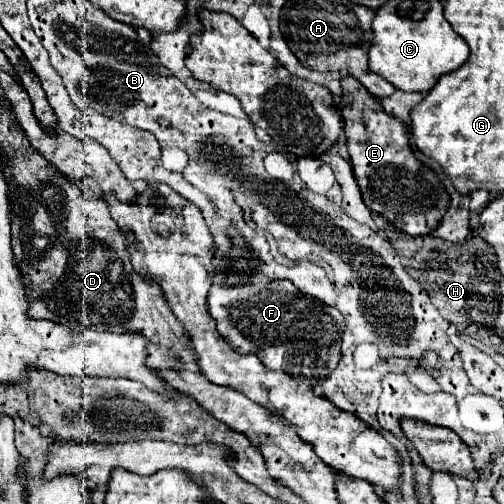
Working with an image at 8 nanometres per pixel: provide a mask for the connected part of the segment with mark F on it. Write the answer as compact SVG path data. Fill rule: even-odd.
M271 281L267 285L219 287L211 285L207 309L217 323L221 337L241 355L257 355L269 369L283 369L293 379L319 385L341 359L341 337L345 321L337 309L303 295L291 281Z

